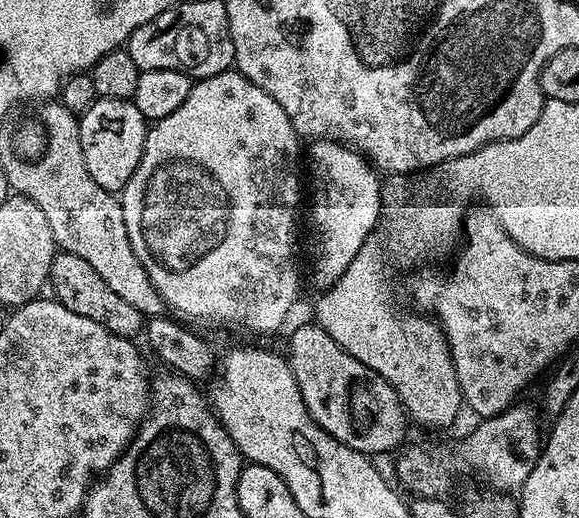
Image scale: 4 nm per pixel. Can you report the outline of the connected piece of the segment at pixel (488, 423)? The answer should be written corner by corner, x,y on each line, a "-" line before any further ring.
512,404
504,413
482,418
479,426
455,446
404,444
397,453
399,458
395,461
394,480
404,490
407,488
415,493
411,495
419,499
442,498
443,492
451,485
454,473
472,473
488,485
488,490
504,495
522,490
525,479
529,479
529,471
533,471
535,461
539,458
541,417
536,410
535,414
529,406
519,404

